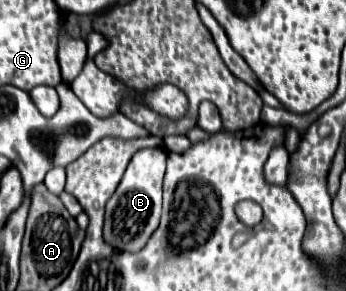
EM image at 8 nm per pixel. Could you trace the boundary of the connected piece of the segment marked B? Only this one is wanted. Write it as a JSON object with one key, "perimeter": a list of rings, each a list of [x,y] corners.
{"perimeter":[[[161,148],[139,150],[131,158],[117,190],[105,204],[103,238],[117,252],[139,252],[147,244],[149,236],[157,230],[161,218],[161,184],[165,174],[165,158],[167,154]]]}

